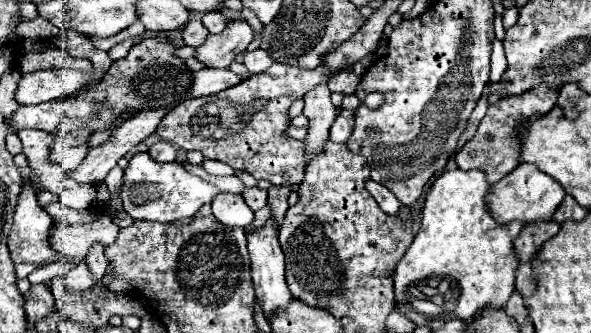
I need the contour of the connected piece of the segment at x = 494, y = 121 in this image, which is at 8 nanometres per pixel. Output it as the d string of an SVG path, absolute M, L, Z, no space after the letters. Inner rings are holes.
M544 84L534 90L536 100L528 98L530 94L522 94L522 96L510 96L504 100L498 100L494 106L488 108L486 116L480 120L480 126L476 130L474 140L470 140L456 156L456 164L462 170L470 170L470 168L478 168L486 174L488 184L498 182L500 178L504 178L508 172L512 172L518 166L518 156L520 156L520 144L516 138L516 128L522 124L522 120L530 118L530 114L544 114L548 112L558 98L558 92L552 92L550 88L544 88ZM542 96L542 98L540 98Z

